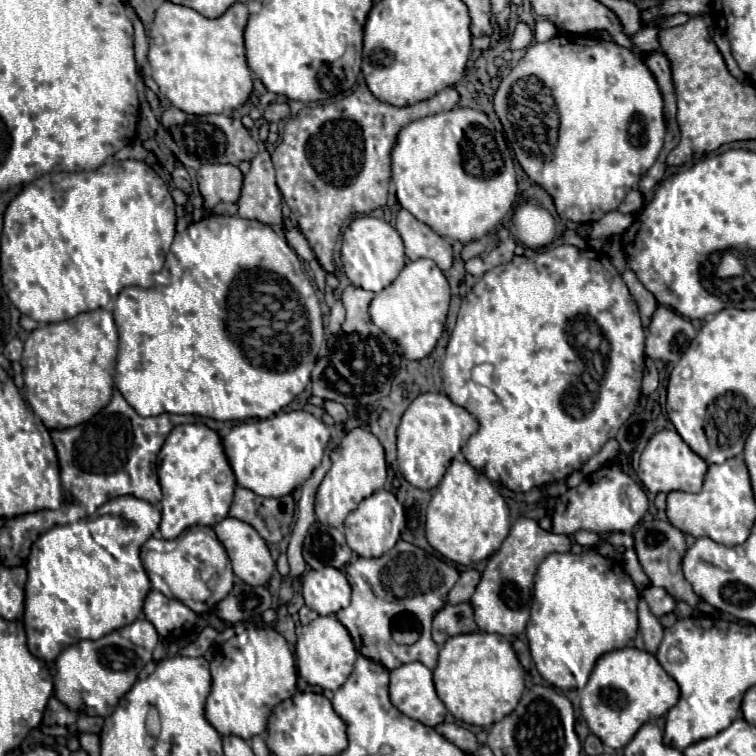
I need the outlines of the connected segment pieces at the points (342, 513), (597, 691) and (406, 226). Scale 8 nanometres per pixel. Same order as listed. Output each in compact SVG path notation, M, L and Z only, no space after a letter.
M354 428L346 432L340 442L340 448L336 446L330 452L330 460L332 466L316 492L316 516L320 522L328 526L340 526L350 510L354 510L364 498L372 496L376 490L384 486L388 466L380 440L364 428Z
M634 646L614 650L604 654L592 674L588 684L582 690L582 716L592 730L606 746L620 750L636 734L636 730L654 718L664 716L680 698L680 688L658 664L658 660Z
M400 210L396 216L396 230L400 232L406 256L410 260L430 258L440 270L448 270L452 266L452 246L446 238L438 236L430 226L416 220L408 210Z

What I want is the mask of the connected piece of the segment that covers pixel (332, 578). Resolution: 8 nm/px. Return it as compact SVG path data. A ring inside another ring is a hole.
M332 566L308 570L302 574L302 596L310 610L328 616L350 604L350 584L346 576Z

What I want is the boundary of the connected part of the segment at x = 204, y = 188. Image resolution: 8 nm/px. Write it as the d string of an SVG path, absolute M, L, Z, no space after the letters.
M208 164L196 172L198 192L204 198L204 210L218 202L236 202L242 188L242 172L232 164Z

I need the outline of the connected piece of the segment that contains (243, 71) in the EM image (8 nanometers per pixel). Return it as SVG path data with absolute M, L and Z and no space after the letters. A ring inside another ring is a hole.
M162 2L148 34L148 64L160 94L188 114L220 114L240 108L252 92L242 38L246 22L248 8L242 2L232 4L218 18L206 18L188 6Z

